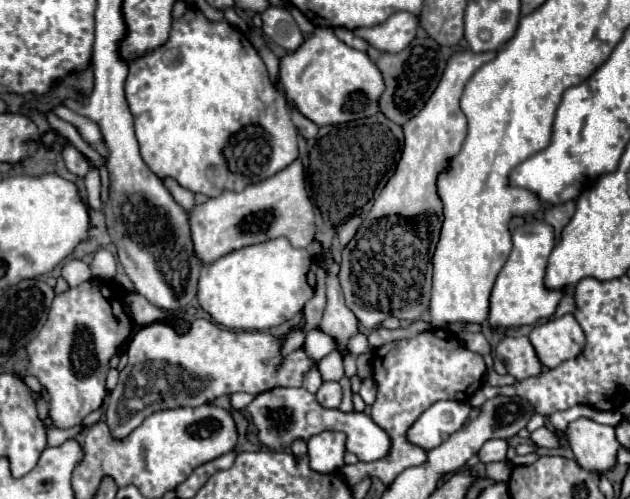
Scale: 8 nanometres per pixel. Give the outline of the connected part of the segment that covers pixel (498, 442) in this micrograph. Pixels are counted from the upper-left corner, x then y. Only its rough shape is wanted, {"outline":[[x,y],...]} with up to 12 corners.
{"outline":[[490,439],[478,451],[482,463],[506,459],[508,441]]}

